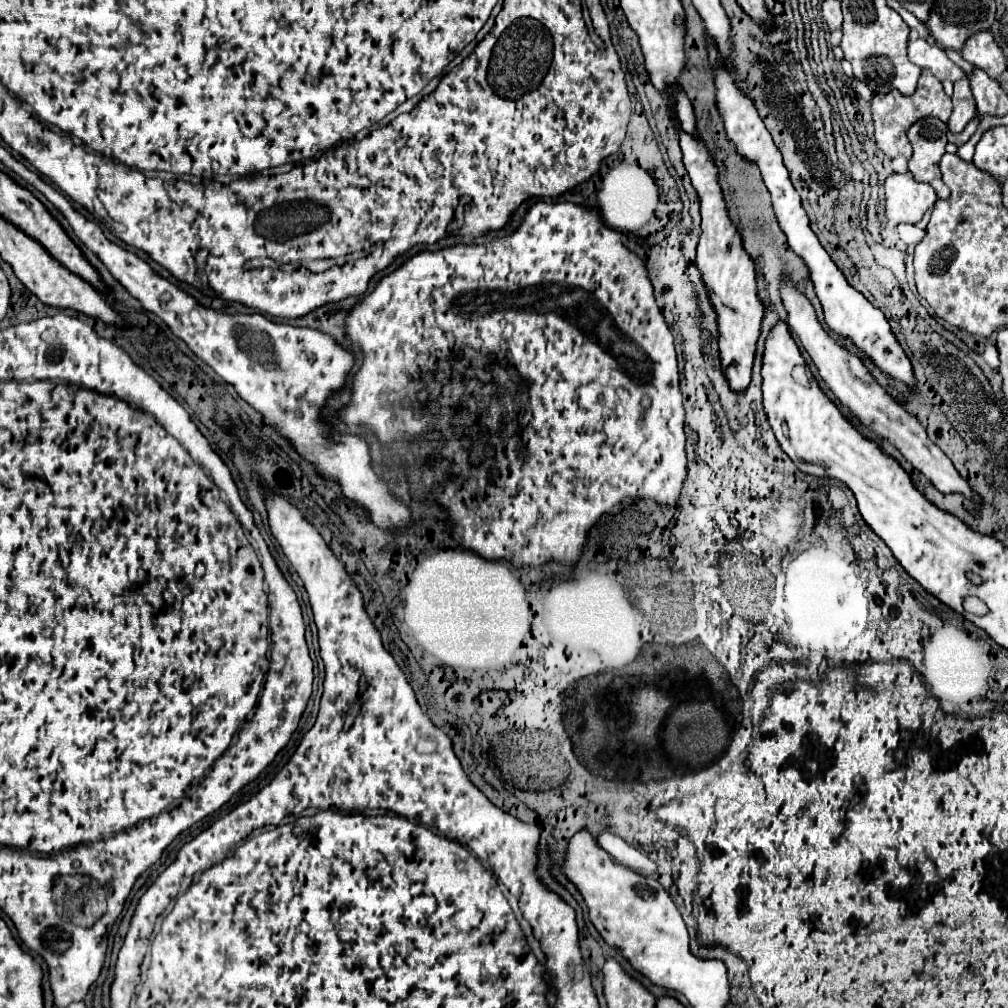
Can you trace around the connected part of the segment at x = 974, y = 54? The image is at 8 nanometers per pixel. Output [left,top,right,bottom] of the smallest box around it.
[962,32,1006,78]

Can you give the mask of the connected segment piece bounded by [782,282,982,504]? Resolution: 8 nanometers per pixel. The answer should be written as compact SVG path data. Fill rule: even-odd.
M784 282L782 286L782 300L784 306L788 310L788 326L792 332L798 334L800 342L804 344L806 352L810 354L812 362L816 364L820 378L826 382L826 386L834 392L834 396L840 400L842 406L846 406L850 410L850 414L854 418L858 418L866 428L872 428L874 434L878 434L880 438L886 438L910 464L914 470L918 470L920 474L924 474L932 486L944 494L962 494L964 498L968 498L974 504L982 504L982 498L978 496L978 492L974 492L970 488L970 484L956 472L952 460L928 438L924 426L910 416L902 404L898 404L866 370L866 366L862 364L862 360L844 350L840 344L836 344L832 338L828 338L828 334L822 330L820 322L816 320L814 308L808 302L808 298L798 292L792 284Z

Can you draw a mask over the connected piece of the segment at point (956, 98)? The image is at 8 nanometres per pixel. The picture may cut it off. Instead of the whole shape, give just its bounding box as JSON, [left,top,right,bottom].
[948,78,976,134]

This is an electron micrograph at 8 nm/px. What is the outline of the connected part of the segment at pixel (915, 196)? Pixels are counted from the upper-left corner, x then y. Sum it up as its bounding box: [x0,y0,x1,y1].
[884,172,936,226]

